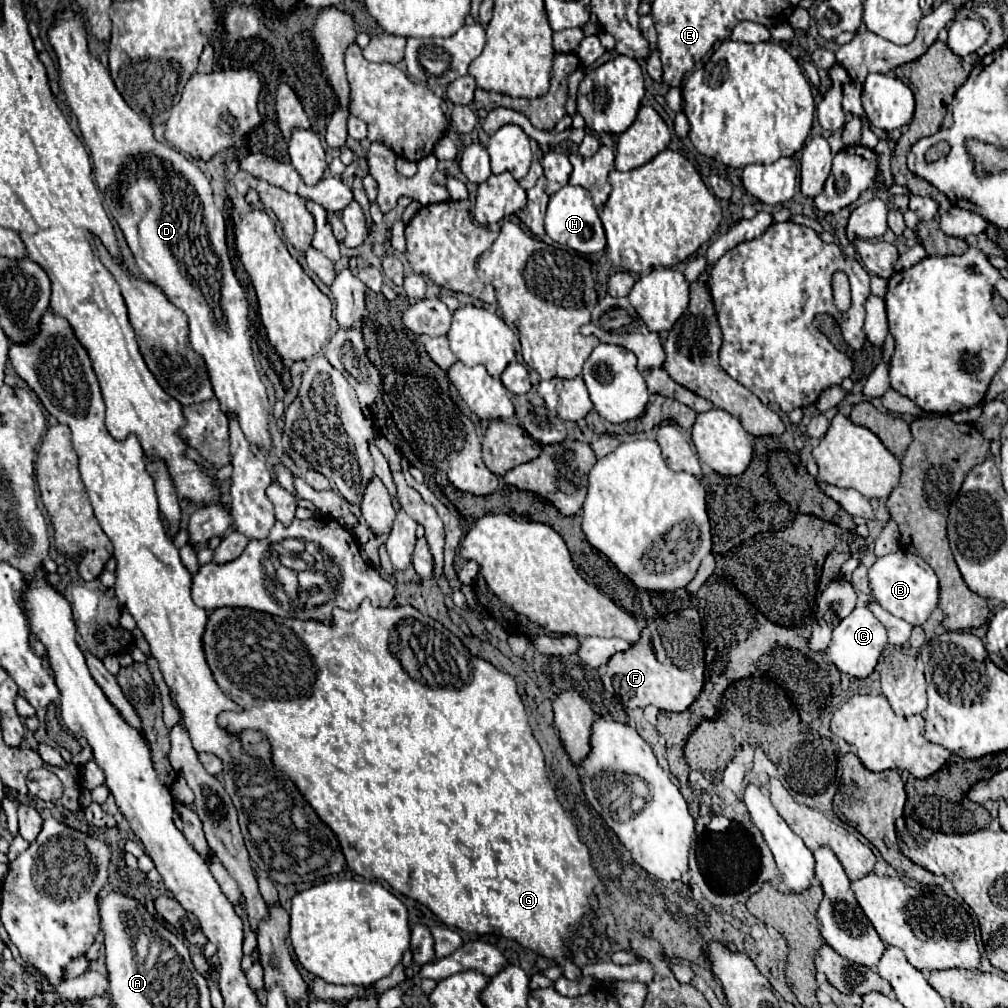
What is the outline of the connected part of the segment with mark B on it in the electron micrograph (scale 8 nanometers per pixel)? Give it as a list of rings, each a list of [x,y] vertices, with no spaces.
[[[896,551],[886,557],[880,557],[870,567],[868,577],[872,587],[872,597],[886,611],[908,621],[910,625],[924,625],[930,613],[938,605],[938,577],[920,555],[914,555],[908,551]]]

